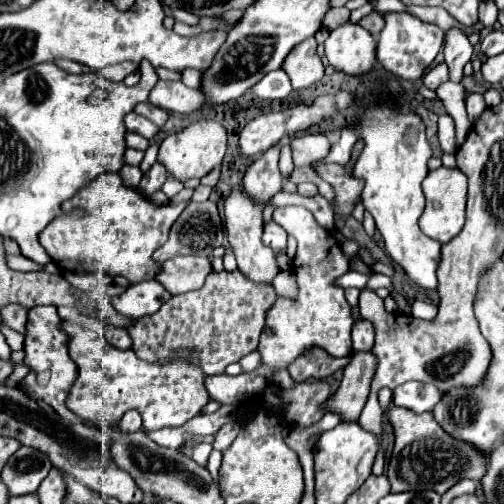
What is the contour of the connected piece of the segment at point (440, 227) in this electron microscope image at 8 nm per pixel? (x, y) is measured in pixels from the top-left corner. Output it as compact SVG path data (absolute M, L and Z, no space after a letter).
M438 167L434 171L428 171L426 179L422 181L422 191L426 197L426 209L420 217L420 229L428 237L446 243L452 237L456 237L464 227L464 211L466 211L466 175L454 167Z

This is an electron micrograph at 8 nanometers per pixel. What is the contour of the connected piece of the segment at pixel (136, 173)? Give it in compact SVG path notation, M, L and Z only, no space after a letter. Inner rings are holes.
M124 165L124 167L120 169L120 177L124 179L124 183L128 183L128 185L136 187L136 185L140 183L140 179L142 179L142 171L140 171L138 167L132 167L132 165Z

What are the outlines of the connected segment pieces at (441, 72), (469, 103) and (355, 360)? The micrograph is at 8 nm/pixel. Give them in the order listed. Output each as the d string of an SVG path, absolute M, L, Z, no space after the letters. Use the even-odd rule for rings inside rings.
M440 63L440 65L436 65L436 67L432 67L426 75L424 75L424 85L428 87L428 89L438 89L438 85L440 83L444 83L444 81L448 81L448 67L446 67L446 63Z
M478 91L468 93L468 97L466 97L466 109L468 109L470 121L474 123L474 121L480 117L480 113L486 109L486 103L484 103L482 93L478 93Z
M352 353L352 361L344 369L338 391L322 405L322 409L336 413L342 421L358 421L370 393L374 369L376 357L372 353Z

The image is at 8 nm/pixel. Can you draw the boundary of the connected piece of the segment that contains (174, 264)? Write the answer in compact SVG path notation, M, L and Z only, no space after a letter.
M174 257L160 265L156 281L164 285L170 295L188 293L204 285L206 275L212 271L208 257Z

